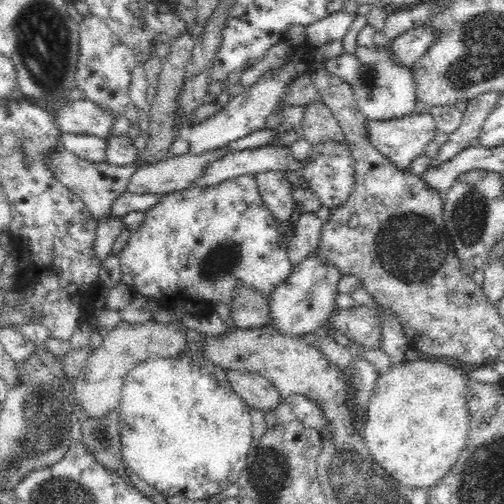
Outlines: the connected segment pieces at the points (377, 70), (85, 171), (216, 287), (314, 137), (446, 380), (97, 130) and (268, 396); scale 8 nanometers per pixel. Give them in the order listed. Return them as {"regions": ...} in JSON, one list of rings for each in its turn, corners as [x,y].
{"regions":[[[[388,42],[383,49],[358,45],[354,53],[342,53],[322,62],[330,74],[354,89],[359,111],[368,121],[394,120],[415,113],[417,95],[414,67],[396,63],[392,59],[390,45],[391,42]]],[[[62,145],[48,154],[46,165],[52,169],[52,173],[64,187],[68,187],[70,191],[82,199],[92,216],[98,221],[107,221],[110,218],[114,200],[127,190],[129,178],[139,167],[136,163],[116,166],[108,163],[88,162],[78,158]]],[[[253,175],[236,176],[220,184],[210,186],[210,188],[190,186],[188,189],[164,194],[162,198],[158,200],[158,204],[154,204],[152,208],[149,208],[144,213],[145,218],[140,228],[131,232],[130,238],[119,252],[121,282],[129,286],[131,292],[136,297],[153,298],[157,300],[158,303],[163,304],[164,307],[180,306],[180,308],[184,308],[185,314],[191,315],[194,314],[196,310],[208,308],[210,304],[215,304],[215,306],[220,302],[230,304],[238,285],[246,285],[246,287],[258,289],[258,291],[262,293],[262,296],[269,298],[272,291],[292,274],[293,268],[295,267],[287,259],[287,249],[280,246],[281,233],[279,232],[278,221],[272,216],[270,209],[265,205],[259,188],[257,187],[257,180]]],[[[313,101],[305,106],[301,127],[303,136],[312,146],[318,143],[345,140],[345,134],[335,114],[322,101]]],[[[431,359],[406,360],[404,363],[392,364],[388,371],[379,374],[361,431],[372,458],[403,486],[424,489],[434,487],[452,469],[452,464],[466,446],[468,438],[470,411],[466,404],[466,388],[470,380],[459,365]]],[[[65,100],[65,105],[54,114],[54,121],[58,123],[58,129],[64,134],[87,134],[107,138],[112,134],[112,126],[116,120],[114,112],[104,110],[98,104],[90,100]]],[[[226,369],[226,377],[234,392],[237,392],[252,409],[259,409],[265,413],[282,402],[280,391],[260,373]]]]}

